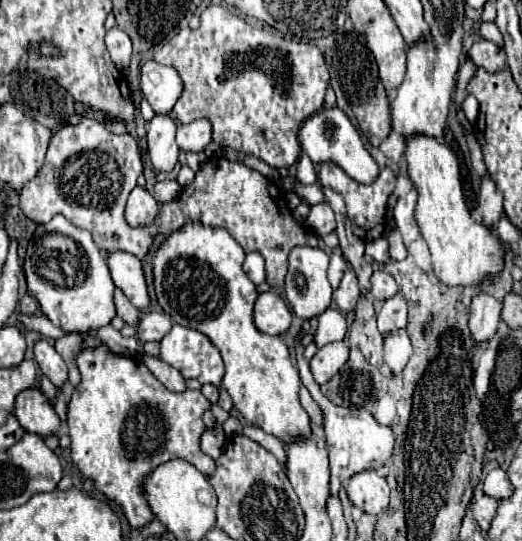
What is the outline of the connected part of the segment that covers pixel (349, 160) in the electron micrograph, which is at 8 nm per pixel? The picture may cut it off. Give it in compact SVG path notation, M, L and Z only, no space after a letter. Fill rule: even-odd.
M338 107L324 109L324 111L308 117L304 127L300 129L300 145L302 145L304 153L312 159L312 163L332 161L338 167L342 167L358 183L370 185L376 181L376 177L380 173L380 167L376 165L372 155L366 151L356 127L350 123L350 119Z

